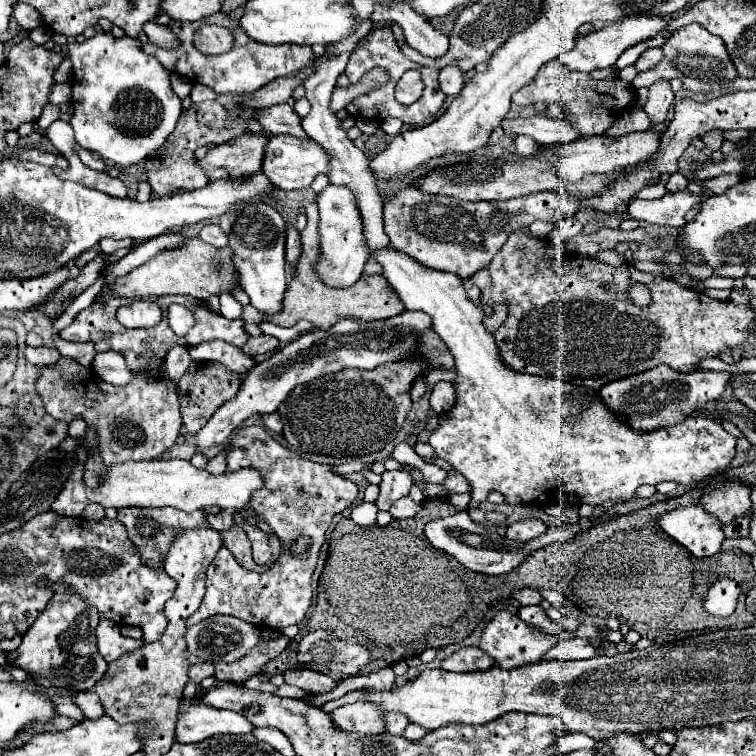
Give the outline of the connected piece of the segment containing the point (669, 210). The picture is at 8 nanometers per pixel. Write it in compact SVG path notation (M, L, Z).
M683 190L675 194L665 194L659 200L633 200L629 204L629 216L639 222L649 222L649 224L665 224L665 226L675 226L681 228L685 226L685 214L687 210L697 204L701 198Z

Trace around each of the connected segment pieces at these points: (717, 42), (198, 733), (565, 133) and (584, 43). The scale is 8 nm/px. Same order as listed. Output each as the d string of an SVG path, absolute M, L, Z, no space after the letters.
M689 24L679 28L671 38L667 38L667 42L663 44L663 60L645 70L643 74L637 74L635 80L631 82L631 86L635 88L643 88L643 86L651 86L657 80L673 80L679 78L683 82L683 88L691 90L691 92L719 92L729 80L737 78L735 66L725 50L725 44L719 36L711 34L709 30L705 30L699 24Z
M191 704L177 714L175 742L201 742L219 734L247 734L251 730L251 722L231 710Z
M533 116L533 118L517 118L517 120L503 120L503 130L509 134L527 134L533 136L543 146L553 144L569 144L581 138L577 130L567 120L555 120L545 116Z
M625 18L623 22L617 24L609 24L601 30L595 30L587 36L577 36L575 48L569 50L567 54L561 56L561 62L571 70L571 72L593 72L597 68L611 68L615 66L617 58L631 46L657 36L665 26L667 26L667 18Z

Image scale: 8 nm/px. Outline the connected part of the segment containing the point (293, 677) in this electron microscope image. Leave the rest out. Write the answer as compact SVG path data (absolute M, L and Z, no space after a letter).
M307 668L287 670L283 674L283 678L285 678L287 684L309 690L309 692L327 692L337 684L333 678L327 678L325 674L319 674L315 670L307 670Z

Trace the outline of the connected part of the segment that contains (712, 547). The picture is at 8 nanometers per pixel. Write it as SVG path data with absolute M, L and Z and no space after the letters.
M689 506L661 514L655 520L665 534L685 546L693 556L705 558L721 552L723 530L717 518L711 518L703 508Z

